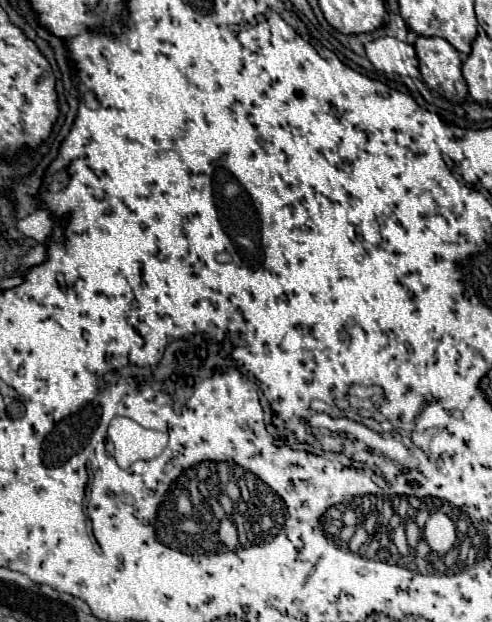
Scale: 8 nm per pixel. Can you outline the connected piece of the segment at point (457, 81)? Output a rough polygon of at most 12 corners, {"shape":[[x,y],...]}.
{"shape":[[419,36],[421,78],[453,102],[467,96],[461,56],[445,38]]}

